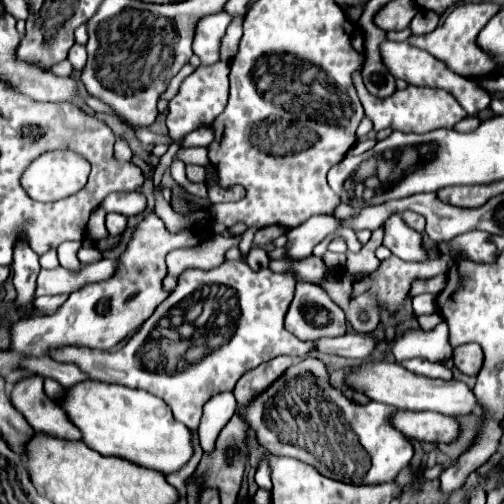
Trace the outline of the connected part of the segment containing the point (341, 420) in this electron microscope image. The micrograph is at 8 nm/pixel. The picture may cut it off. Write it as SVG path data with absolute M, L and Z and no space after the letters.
M304 358L296 362L278 380L274 380L262 394L252 398L248 404L236 406L236 414L254 430L256 440L270 454L296 458L300 462L314 466L320 474L328 478L352 482L352 484L392 482L396 472L412 460L414 446L392 424L392 416L396 412L400 410L386 406L386 404L378 404L378 402L368 402L366 406L354 404L340 388L334 388L330 384L326 364L320 358Z

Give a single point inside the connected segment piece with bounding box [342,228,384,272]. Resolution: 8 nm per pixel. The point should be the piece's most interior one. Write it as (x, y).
(364, 261)

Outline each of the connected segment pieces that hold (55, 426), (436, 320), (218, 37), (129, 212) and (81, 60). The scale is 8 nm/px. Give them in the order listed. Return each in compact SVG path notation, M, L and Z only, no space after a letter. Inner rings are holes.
M32 376L14 384L10 394L12 404L24 414L36 432L62 440L82 440L80 430L74 428L64 408L46 396L42 380L42 376Z
M436 312L436 314L428 314L428 316L426 314L418 316L416 320L418 320L418 324L420 324L422 330L434 330L442 322L442 316Z
M220 12L216 16L206 16L196 26L196 40L194 40L194 54L200 56L204 66L212 66L220 60L220 46L226 34L226 28L232 22L232 14Z
M112 194L108 200L104 200L102 208L107 213L120 213L124 216L138 216L146 210L146 198L144 194Z
M74 44L72 50L70 50L70 54L68 54L68 60L72 62L72 66L74 66L78 72L82 72L82 68L86 66L86 58L88 58L88 54L86 54L86 46L82 46L82 44Z

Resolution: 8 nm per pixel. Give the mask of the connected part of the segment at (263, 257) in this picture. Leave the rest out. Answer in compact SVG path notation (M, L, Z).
M252 246L248 256L246 256L246 264L252 268L252 270L264 270L268 268L270 264L270 256L264 248L258 248L258 246Z

